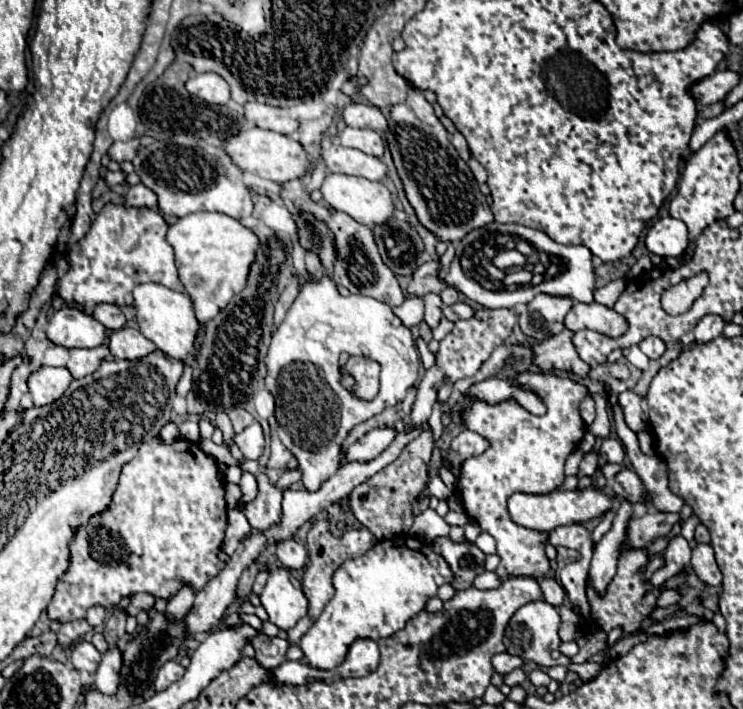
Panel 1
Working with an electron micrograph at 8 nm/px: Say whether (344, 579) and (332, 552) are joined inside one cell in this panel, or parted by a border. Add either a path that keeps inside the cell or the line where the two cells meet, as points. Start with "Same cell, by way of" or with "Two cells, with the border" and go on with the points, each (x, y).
Two cells, with the border (322, 612), (334, 596), (333, 578), (339, 566), (342, 566), (343, 562), (347, 560), (363, 556), (373, 546)

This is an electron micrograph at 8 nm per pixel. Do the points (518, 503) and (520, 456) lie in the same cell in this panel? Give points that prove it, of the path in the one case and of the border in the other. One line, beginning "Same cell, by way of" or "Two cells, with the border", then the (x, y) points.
Two cells, with the border (547, 533), (516, 525), (509, 516), (507, 500), (517, 492), (546, 494), (559, 488)

